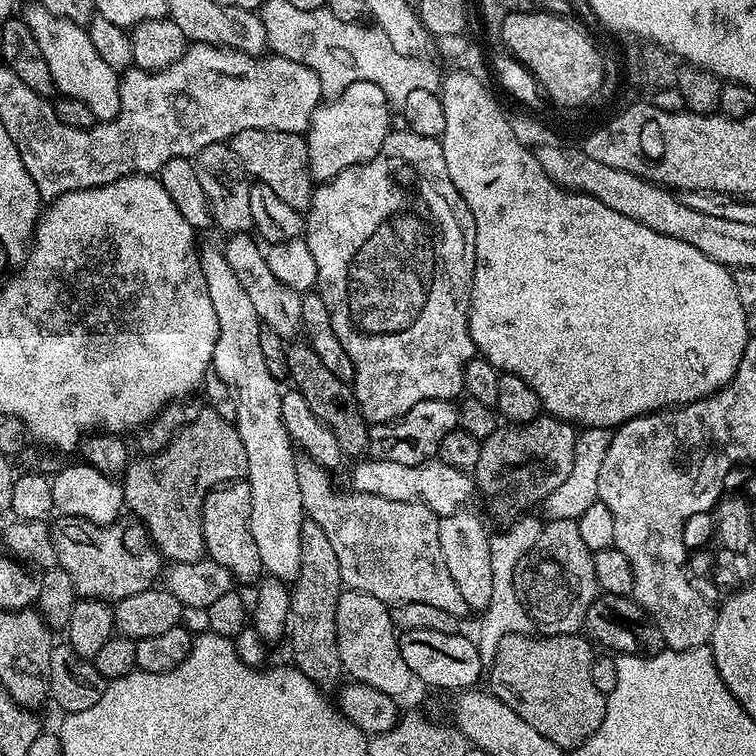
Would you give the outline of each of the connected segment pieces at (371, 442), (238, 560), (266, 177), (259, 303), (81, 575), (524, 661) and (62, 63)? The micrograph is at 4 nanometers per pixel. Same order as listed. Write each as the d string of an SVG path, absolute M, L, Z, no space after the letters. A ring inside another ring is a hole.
M427 400L418 402L406 414L385 424L373 424L368 429L368 452L371 459L382 462L398 462L401 466L427 464L436 456L442 438L450 434L460 422L460 409L451 400Z
M229 482L212 489L202 506L202 530L207 559L226 566L237 581L259 581L262 576L258 546L254 546L254 534L250 534L250 486L247 482Z
M242 130L242 134L232 137L230 147L255 183L270 186L290 206L301 210L310 207L314 181L308 174L308 142L301 133Z
M238 232L229 235L225 240L228 241L222 244L222 251L226 262L230 262L230 270L234 270L238 282L246 289L246 295L250 297L250 303L253 304L254 311L258 313L261 324L270 326L270 330L275 330L285 342L295 341L304 327L301 293L286 286L278 278L274 278L274 273L270 271L268 265L265 249L258 243L255 235Z
M57 515L50 527L57 565L70 574L77 597L115 602L130 598L130 594L142 594L153 587L161 575L160 551L143 523L135 518L121 518L113 524L95 524L82 518Z
M510 633L498 642L493 662L486 668L487 691L502 702L506 702L506 706L510 706L510 710L514 710L514 714L518 714L522 722L530 722L530 726L534 726L534 730L538 730L542 738L550 738L550 742L554 742L562 749L574 749L591 732L596 731L608 705L605 693L600 692L598 686L594 686L594 678L590 678L590 666L594 659L591 647L593 648L593 645L580 634L541 636Z
M39 2L26 5L22 18L26 26L30 26L42 55L46 57L46 63L50 65L57 93L78 98L78 102L86 102L97 121L115 120L120 114L120 76L99 56L98 50L94 50L94 42L90 42L87 27L54 15Z

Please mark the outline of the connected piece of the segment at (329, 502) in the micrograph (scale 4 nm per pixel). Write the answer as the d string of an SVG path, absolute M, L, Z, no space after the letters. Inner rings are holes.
M307 458L297 459L296 469L307 519L322 526L334 555L338 558L340 583L345 589L365 592L389 606L406 602L426 602L458 617L463 617L469 611L458 586L454 586L454 578L450 578L450 570L446 570L446 558L442 558L442 546L438 546L440 522L435 512L414 502L398 502L351 490L339 492L328 477L331 476L329 469Z

